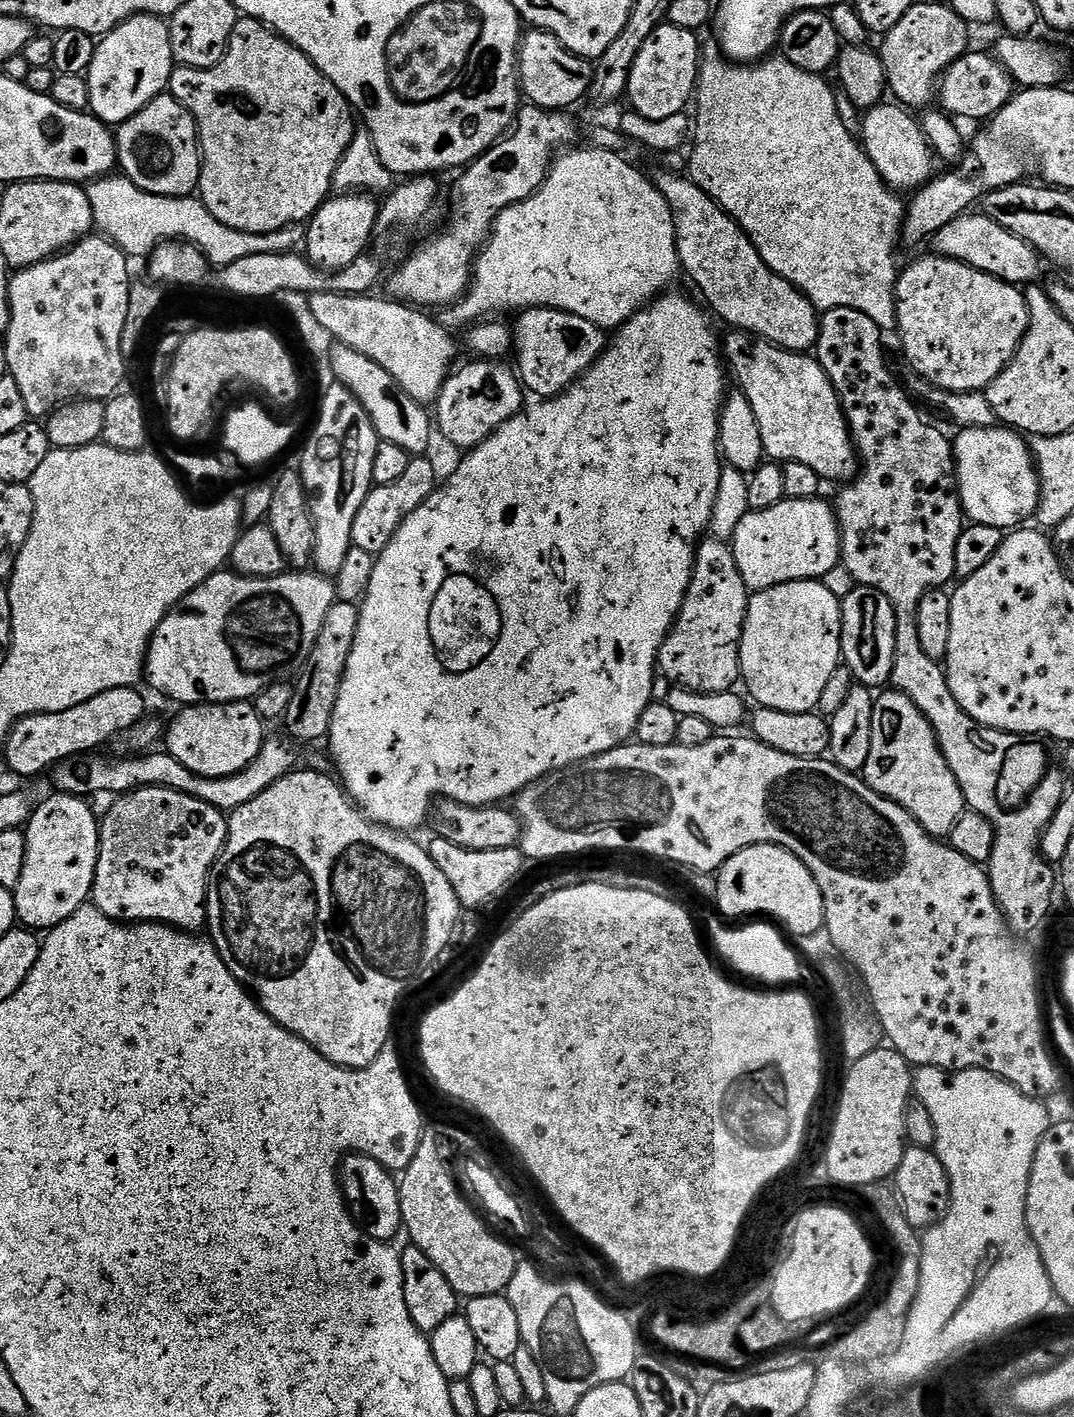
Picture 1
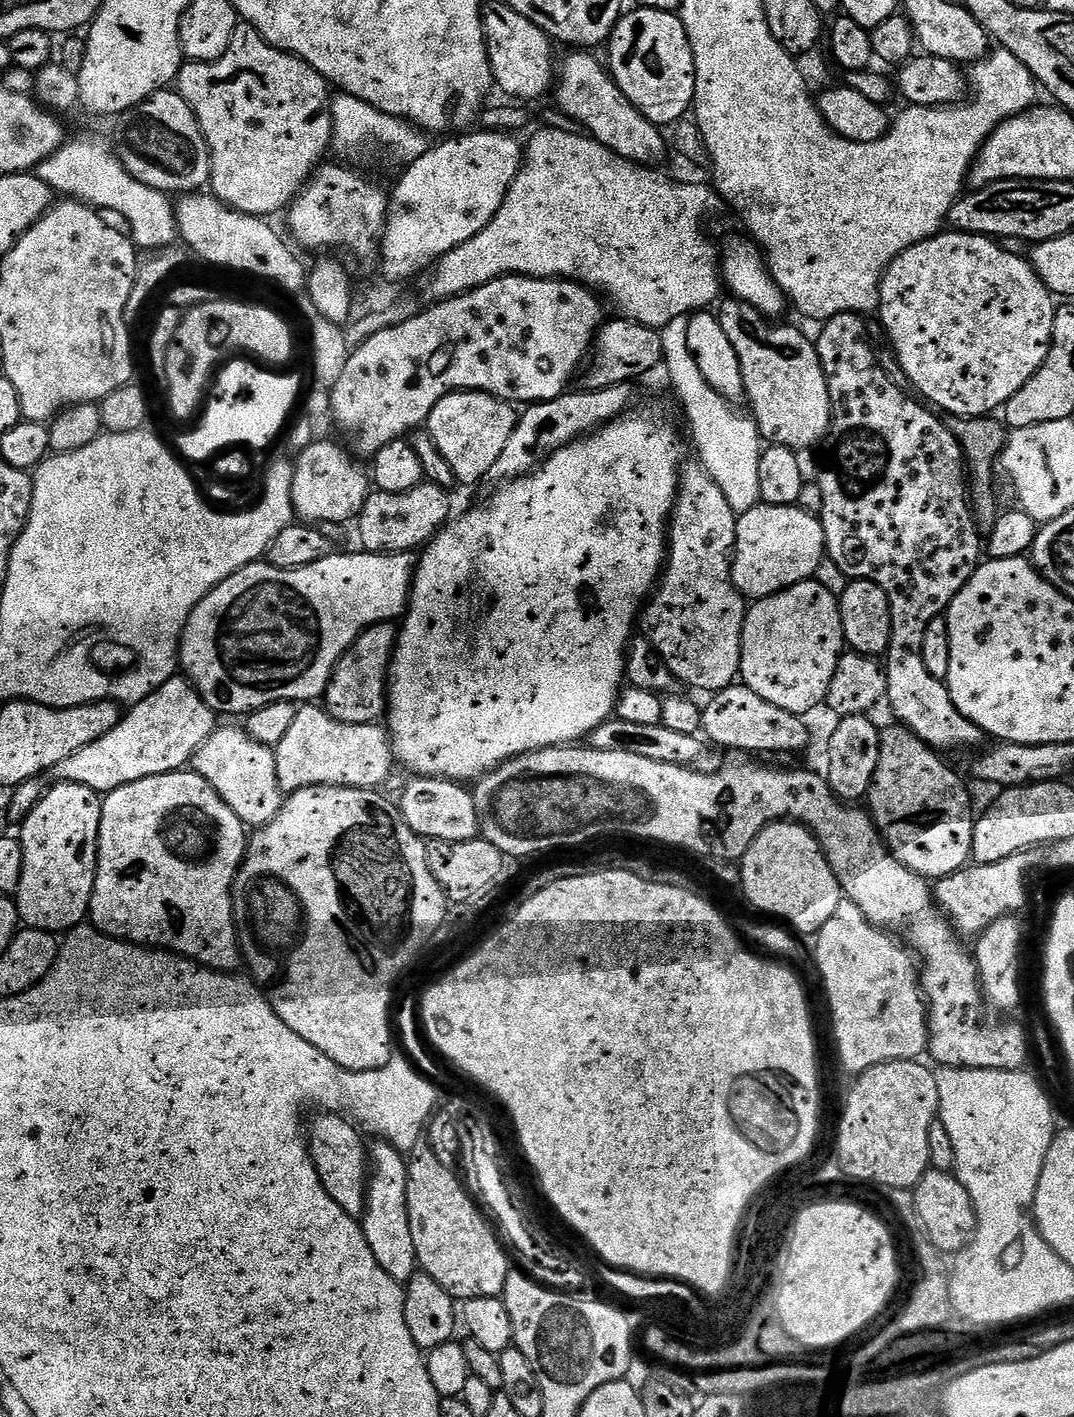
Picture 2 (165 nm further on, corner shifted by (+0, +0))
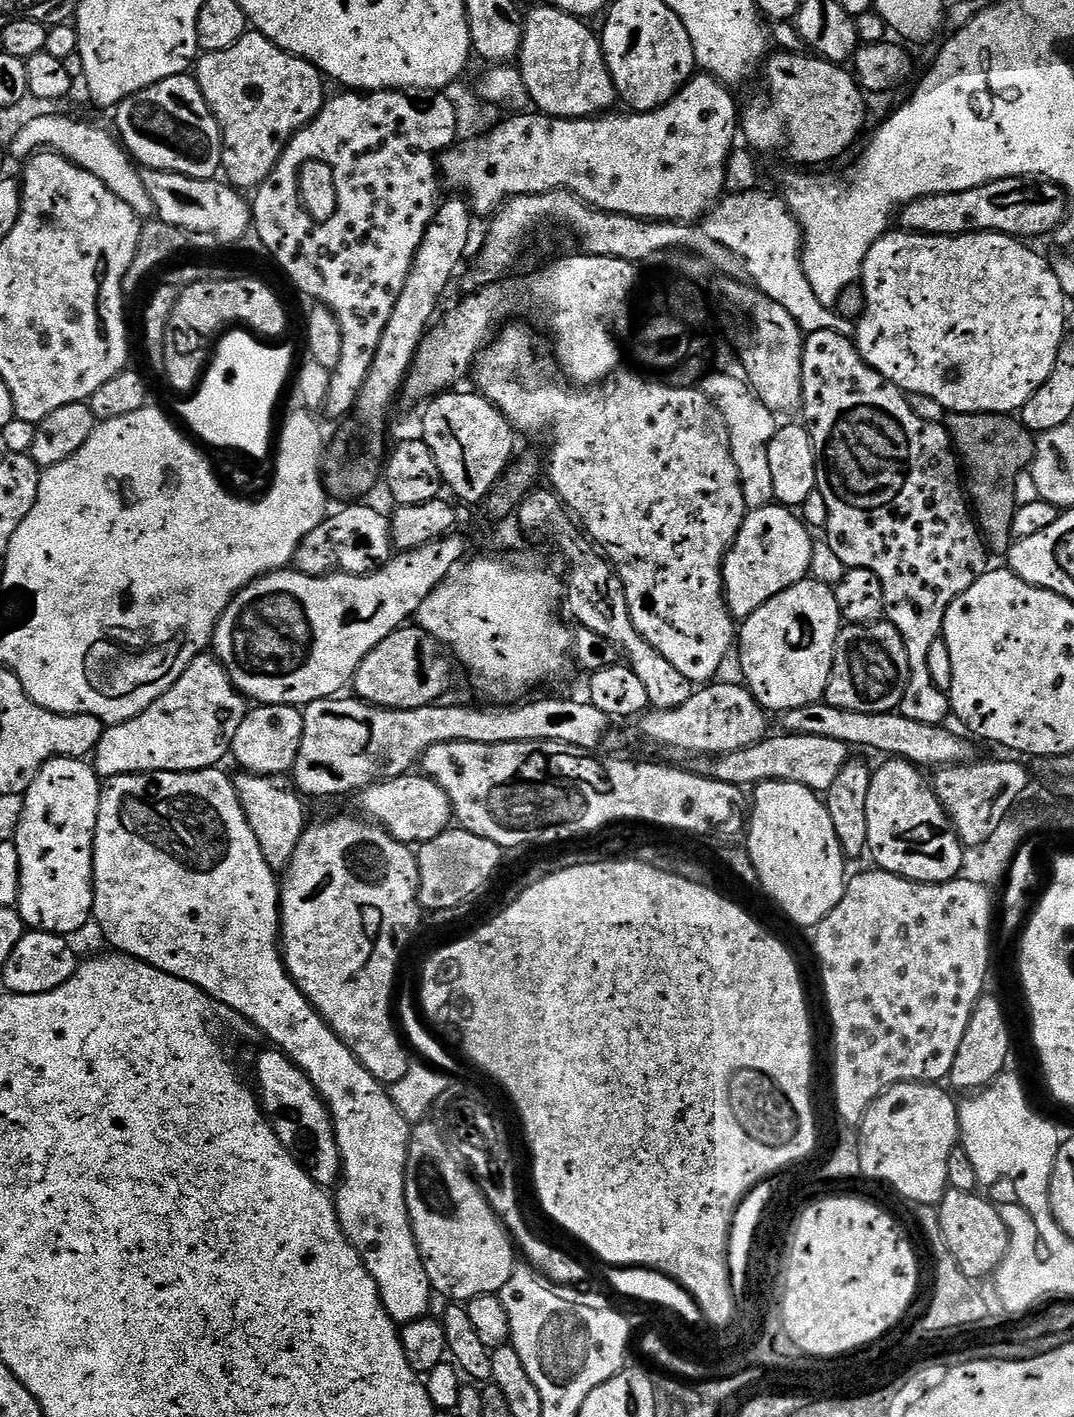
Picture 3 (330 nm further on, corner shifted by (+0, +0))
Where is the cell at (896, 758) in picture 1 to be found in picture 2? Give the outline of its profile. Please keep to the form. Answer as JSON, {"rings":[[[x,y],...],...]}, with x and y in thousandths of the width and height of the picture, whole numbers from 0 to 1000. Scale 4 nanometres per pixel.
{"rings":[[[824,513],[819,517],[818,543],[806,567],[831,604],[861,621],[871,622],[905,607],[907,562],[897,549],[875,537],[876,531],[859,525],[845,514],[833,513]]]}

